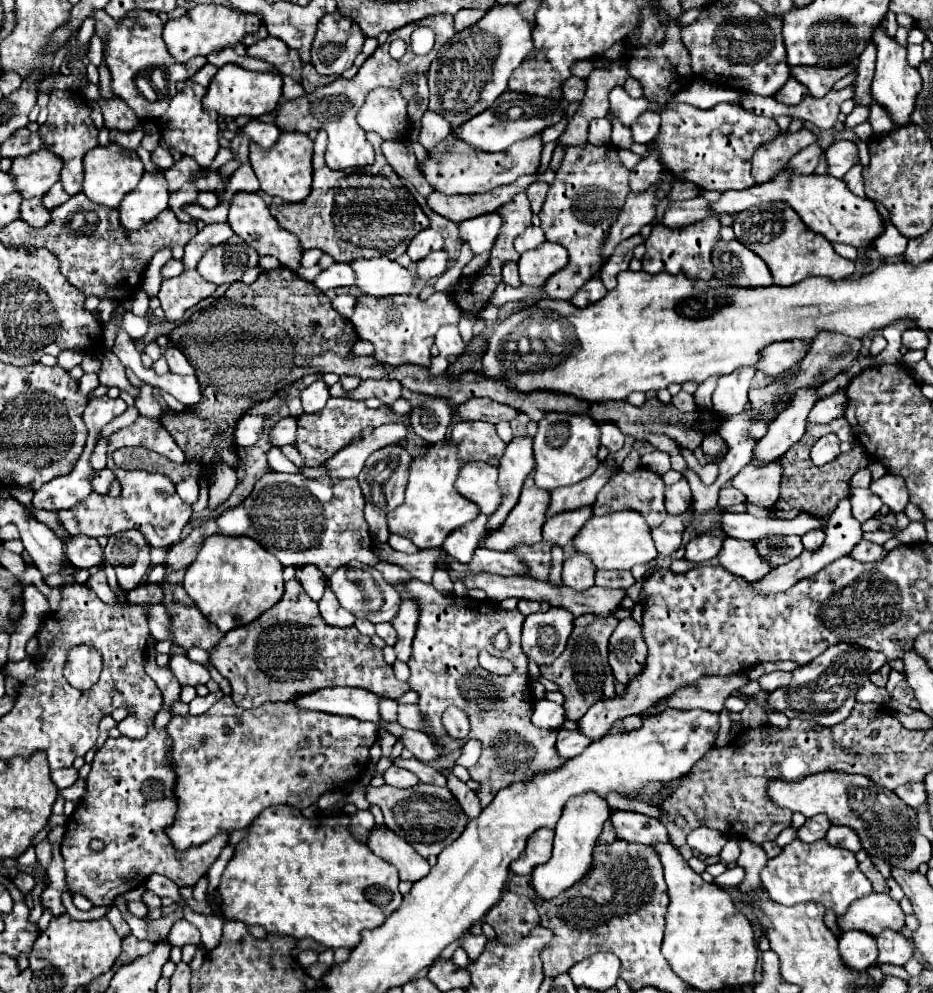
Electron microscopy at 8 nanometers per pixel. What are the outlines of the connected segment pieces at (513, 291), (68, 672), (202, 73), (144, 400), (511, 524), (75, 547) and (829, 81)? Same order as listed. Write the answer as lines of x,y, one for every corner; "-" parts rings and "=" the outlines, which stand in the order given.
500,282
496,288
498,290
496,290
496,294
492,294
492,300
490,300
492,306
502,306
506,302
518,302
518,300
524,300
528,296
536,296
540,292
540,288
532,288
532,286
512,288
512,286
504,284
504,282
=
74,646
68,654
68,664
64,666
64,678
76,690
90,690
98,682
102,670
102,660
90,646
=
206,64
204,68
200,68
200,70
192,76
192,80
194,80
194,82
198,82
198,84
202,84
202,86
208,86
216,72
218,72
218,68
216,68
214,64
=
126,370
126,378
130,380
132,386
136,386
136,388
140,390
140,394
138,394
138,398
136,398
136,408
140,410
142,416
158,418
158,416
162,416
162,414
168,410
168,408
162,408
162,406
156,402
154,394
152,394
152,388
150,388
148,384
144,384
142,380
136,380
136,376
134,376
132,370
=
532,476
524,482
522,496
512,508
510,516
498,530
488,532
482,540
484,548
490,550
512,550
516,544
536,544
542,540
544,512
550,502
550,492
536,488
=
72,536
70,540
66,540
66,556
70,564
78,568
92,568
106,564
102,548
90,536
=
848,62
844,66
836,66
836,68
796,66
796,68
790,68
790,76
794,76
798,82
802,82
808,88
808,92
812,92
812,96
822,98
826,92
830,92
830,88
834,86
836,80
848,76
854,70
856,70
854,62

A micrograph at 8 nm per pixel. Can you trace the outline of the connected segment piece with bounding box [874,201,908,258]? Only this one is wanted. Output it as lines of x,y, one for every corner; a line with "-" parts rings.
874,201
874,203
884,220
884,232
882,232
882,236
876,240
878,254
884,256
884,258
896,258
896,256
902,256
904,250
906,250
908,238
904,238
904,236
898,232
898,228
894,228
894,224
890,222
889,213
886,208
878,201

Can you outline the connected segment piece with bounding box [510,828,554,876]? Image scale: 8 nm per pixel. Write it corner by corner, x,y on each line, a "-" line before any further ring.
540,828
538,832
534,832
528,838
528,844
526,844
526,850
522,852
522,856
510,864
510,870
514,874
528,876
538,864
544,864
546,860
550,860
552,838
554,838
554,830

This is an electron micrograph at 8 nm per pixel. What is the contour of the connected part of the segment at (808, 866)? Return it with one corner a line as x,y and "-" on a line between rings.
792,840
776,858
770,858
762,870
762,886
768,896
778,904
796,904
800,902
818,902
828,910
834,910
836,916
844,916
854,900
872,892
868,878
860,872
854,852
846,848
836,848
826,840
816,840
806,844
802,840

